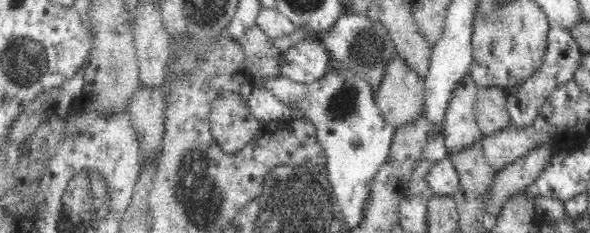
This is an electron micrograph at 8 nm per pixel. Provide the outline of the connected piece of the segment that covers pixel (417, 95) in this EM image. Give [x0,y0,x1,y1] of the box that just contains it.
[375,57,425,128]

